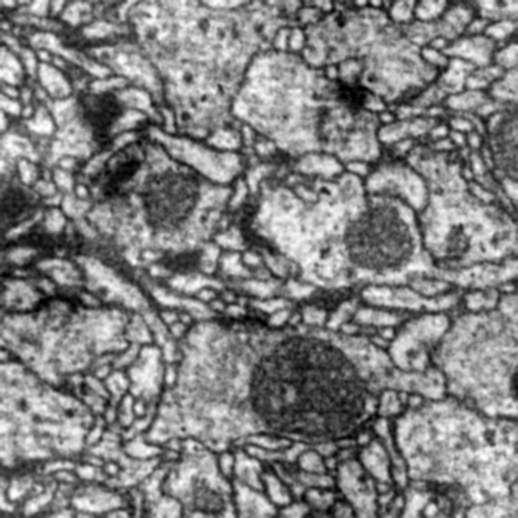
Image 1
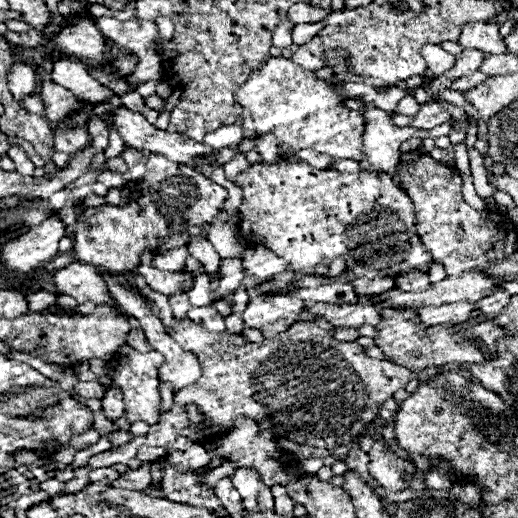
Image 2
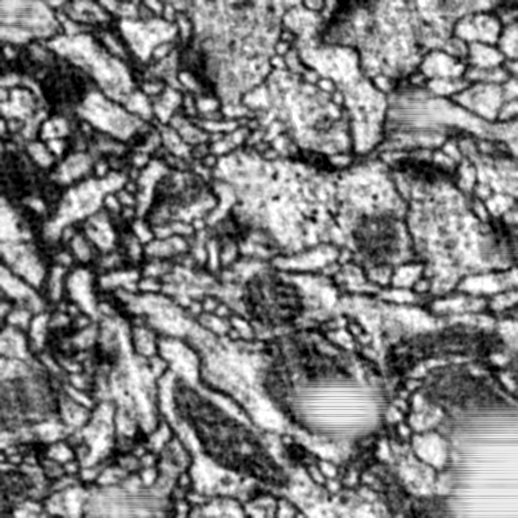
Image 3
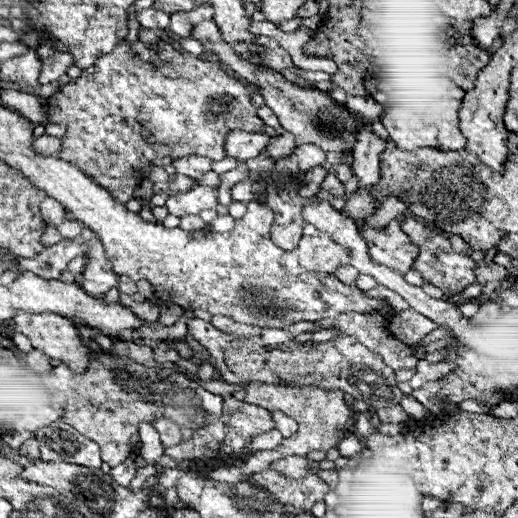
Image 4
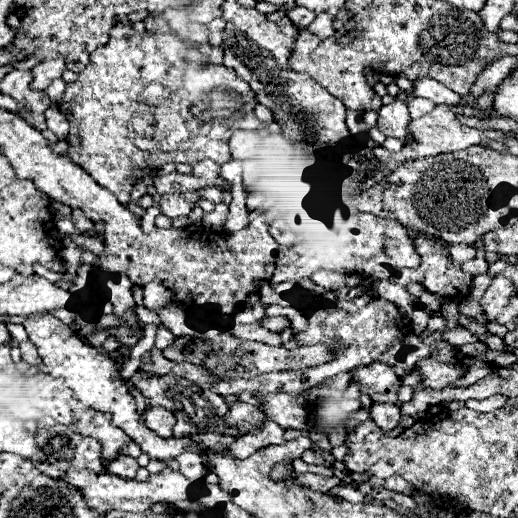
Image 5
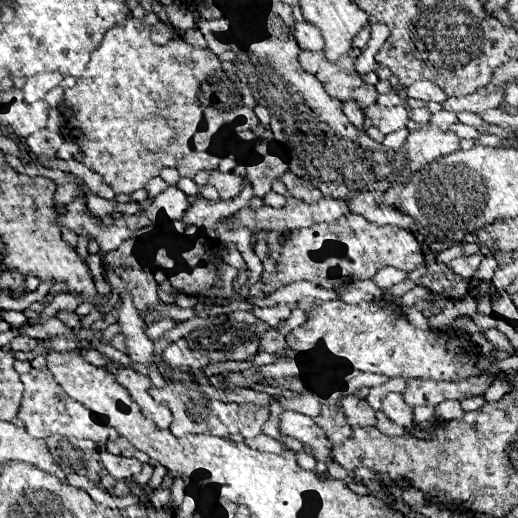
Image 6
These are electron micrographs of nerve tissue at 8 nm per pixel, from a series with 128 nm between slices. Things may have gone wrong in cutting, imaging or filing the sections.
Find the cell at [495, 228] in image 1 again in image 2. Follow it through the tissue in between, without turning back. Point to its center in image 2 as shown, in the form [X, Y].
[464, 240]

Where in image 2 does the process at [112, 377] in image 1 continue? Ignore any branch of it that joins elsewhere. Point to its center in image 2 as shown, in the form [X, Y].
[113, 404]

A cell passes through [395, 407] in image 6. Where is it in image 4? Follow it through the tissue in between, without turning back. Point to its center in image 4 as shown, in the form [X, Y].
[345, 364]

